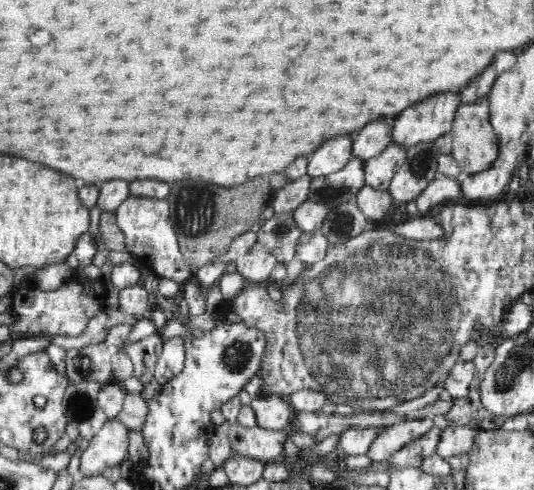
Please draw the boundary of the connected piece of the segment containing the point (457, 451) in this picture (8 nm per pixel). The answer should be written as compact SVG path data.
M448 426L439 434L439 442L436 446L436 453L442 459L449 456L468 454L475 442L479 430L470 427Z

